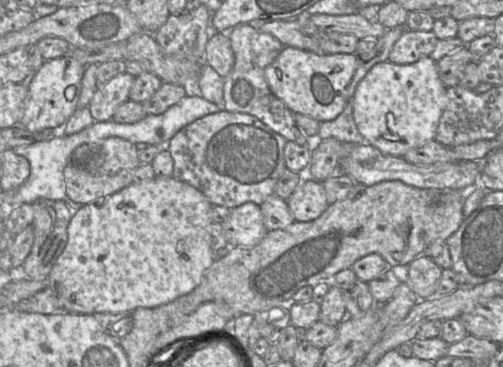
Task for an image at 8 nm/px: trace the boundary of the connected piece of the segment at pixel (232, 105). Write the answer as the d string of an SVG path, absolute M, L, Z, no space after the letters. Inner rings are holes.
M249 24L235 26L229 31L229 39L235 62L230 73L224 78L223 108L229 112L253 115L273 131L283 136L287 141L295 142L301 146L311 147L312 140L307 138L297 126L293 112L271 92L265 79L265 68L282 51L284 48L283 44L272 35L261 32Z

